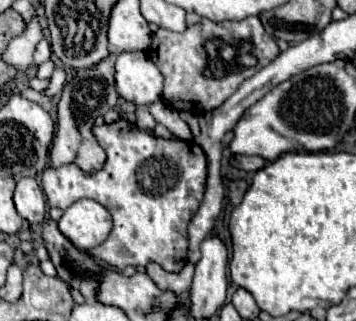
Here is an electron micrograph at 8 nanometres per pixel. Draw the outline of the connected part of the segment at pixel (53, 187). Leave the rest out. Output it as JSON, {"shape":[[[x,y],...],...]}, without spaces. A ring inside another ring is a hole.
{"shape":[[[116,120],[112,124],[94,126],[94,136],[106,152],[106,164],[98,172],[84,174],[78,164],[64,164],[58,168],[46,168],[42,174],[42,188],[50,206],[66,210],[80,198],[92,198],[100,202],[114,218],[114,228],[106,242],[92,248],[90,254],[98,262],[106,262],[112,268],[146,266],[150,260],[158,262],[168,272],[180,272],[186,264],[188,252],[188,224],[198,212],[206,188],[206,154],[196,142],[164,140],[156,138],[128,120]]]}

